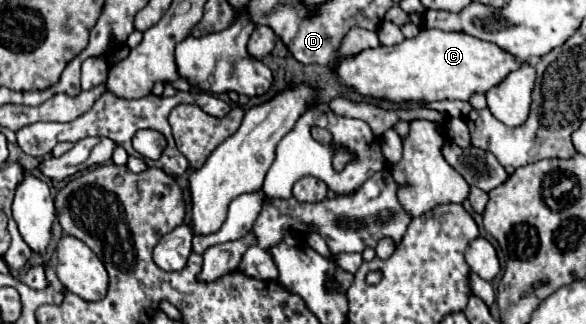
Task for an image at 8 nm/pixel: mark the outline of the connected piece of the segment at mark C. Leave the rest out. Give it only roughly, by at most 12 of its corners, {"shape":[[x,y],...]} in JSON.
{"shape":[[464,36],[362,50],[334,68],[374,100],[468,100],[522,62]]}

